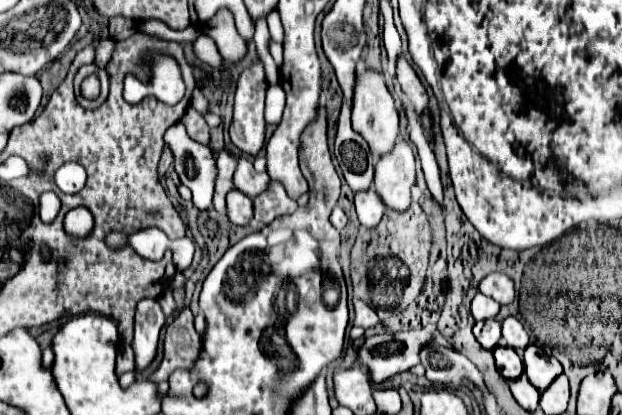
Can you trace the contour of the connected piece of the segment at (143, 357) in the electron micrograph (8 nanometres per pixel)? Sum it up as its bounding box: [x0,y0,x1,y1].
[131,298,165,374]

